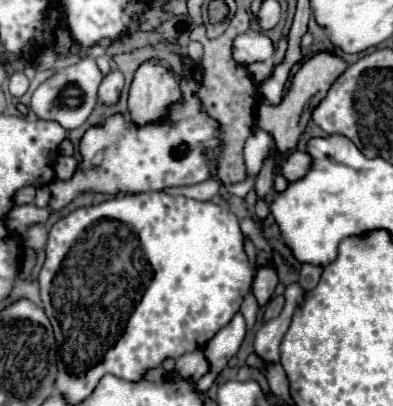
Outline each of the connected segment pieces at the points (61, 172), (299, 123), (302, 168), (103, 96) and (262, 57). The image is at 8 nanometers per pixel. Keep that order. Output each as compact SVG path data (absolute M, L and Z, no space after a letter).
M59 156L55 162L55 176L59 180L71 180L71 176L77 172L77 158L75 156Z
M321 52L321 54L315 54L311 56L301 68L299 72L293 76L291 80L291 86L283 98L283 102L279 106L269 106L269 104L259 104L257 108L257 114L255 114L255 124L257 128L265 130L271 134L271 138L275 140L275 146L277 146L277 154L285 152L285 150L291 150L297 146L297 138L301 136L301 132L305 130L315 106L325 98L327 90L331 88L331 84L335 82L335 78L339 78L339 74L347 68L347 64L337 58L337 56L331 56L327 52Z
M291 152L281 166L281 172L289 182L295 182L307 174L309 166L311 166L311 156L307 152Z
M117 70L117 72L111 72L107 78L103 78L101 86L99 86L99 102L105 104L105 106L113 106L117 104L119 100L119 94L123 90L123 74Z
M245 32L237 36L233 44L233 58L243 66L253 62L265 62L273 56L273 52L275 52L273 42L259 32Z

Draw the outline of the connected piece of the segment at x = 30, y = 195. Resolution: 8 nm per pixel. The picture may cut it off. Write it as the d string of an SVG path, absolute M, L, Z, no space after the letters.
M25 186L15 194L15 204L29 204L35 200L35 186Z

